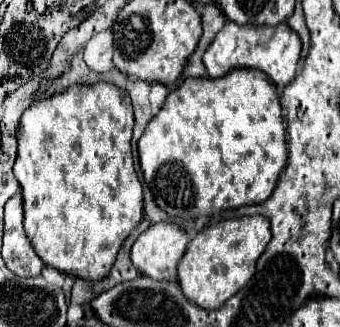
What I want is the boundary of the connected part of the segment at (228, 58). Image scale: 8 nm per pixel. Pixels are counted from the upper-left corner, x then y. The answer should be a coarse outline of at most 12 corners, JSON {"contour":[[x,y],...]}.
{"contour":[[226,22],[204,52],[210,78],[256,68],[276,86],[298,74],[300,36],[286,22]]}

